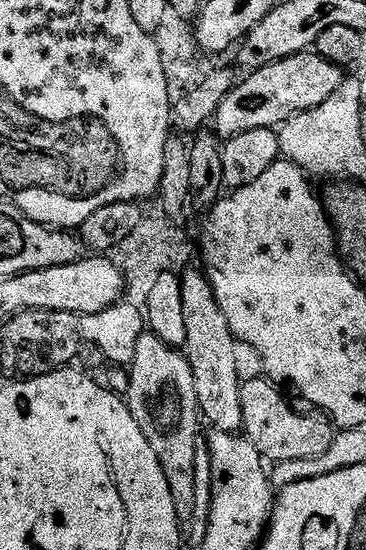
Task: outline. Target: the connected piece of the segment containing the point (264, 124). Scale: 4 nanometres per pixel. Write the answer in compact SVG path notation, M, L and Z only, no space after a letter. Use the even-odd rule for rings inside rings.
M310 50L255 69L219 104L214 117L215 131L227 138L247 130L279 127L290 117L317 108L330 98L346 78L342 72L339 65Z

